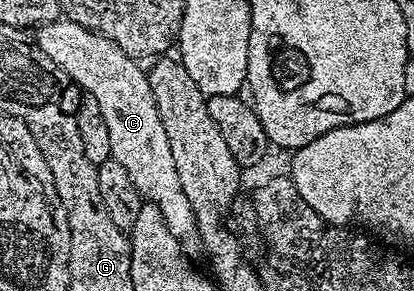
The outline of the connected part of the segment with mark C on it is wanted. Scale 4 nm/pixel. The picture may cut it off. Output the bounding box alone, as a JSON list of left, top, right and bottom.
[36,16,196,239]

